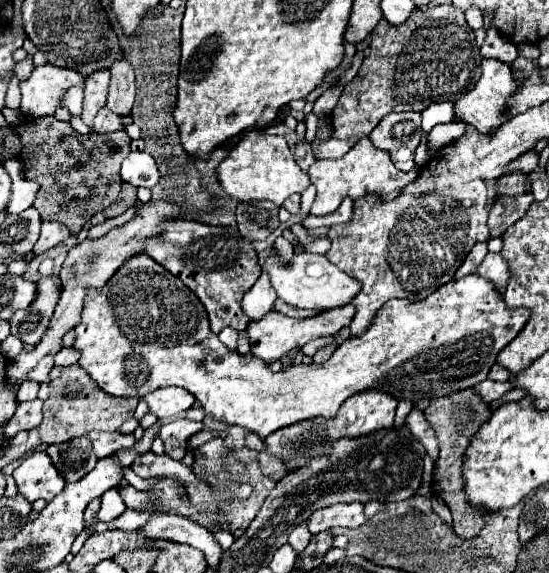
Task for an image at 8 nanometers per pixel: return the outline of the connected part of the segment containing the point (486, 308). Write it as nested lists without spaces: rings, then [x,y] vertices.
[[[135,255],[121,267],[121,271],[117,271],[117,275],[113,275],[113,279],[109,279],[105,289],[87,291],[81,323],[75,327],[77,339],[73,347],[81,351],[79,365],[109,395],[145,397],[159,387],[179,385],[193,393],[205,413],[211,413],[215,419],[229,425],[241,425],[259,437],[267,437],[273,431],[303,419],[333,417],[347,397],[375,387],[395,395],[399,401],[409,399],[413,403],[473,387],[487,379],[499,351],[525,327],[529,317],[529,309],[509,309],[501,291],[497,291],[489,279],[473,273],[439,287],[423,301],[395,299],[385,303],[385,307],[377,311],[369,329],[361,337],[343,341],[329,361],[321,365],[291,365],[273,373],[261,359],[229,351],[209,329],[207,311],[199,297],[149,255]]]

